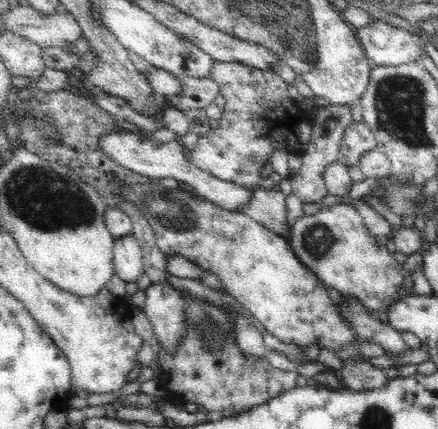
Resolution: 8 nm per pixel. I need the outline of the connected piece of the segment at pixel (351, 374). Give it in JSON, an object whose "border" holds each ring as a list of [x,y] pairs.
{"border":[[[366,359],[358,362],[344,363],[342,369],[342,382],[344,388],[352,391],[369,391],[383,387],[388,380],[386,370],[380,369]]]}

